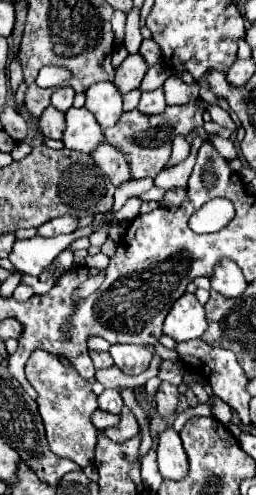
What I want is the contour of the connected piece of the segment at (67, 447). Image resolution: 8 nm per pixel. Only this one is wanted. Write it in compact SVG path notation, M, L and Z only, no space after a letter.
M43 350L31 354L25 366L25 374L39 394L37 396L39 414L45 424L47 444L51 452L73 460L81 468L89 466L93 462L93 452L97 444L97 428L93 426L91 416L99 408L97 394L91 390L91 382L83 380L83 376L75 372L75 368L65 368L57 356Z

